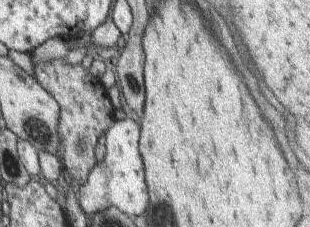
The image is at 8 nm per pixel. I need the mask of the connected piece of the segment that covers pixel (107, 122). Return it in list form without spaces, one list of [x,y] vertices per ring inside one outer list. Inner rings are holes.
[[[55,59],[33,63],[34,77],[46,91],[58,102],[60,144],[56,151],[65,172],[80,187],[85,184],[92,168],[97,164],[94,151],[100,136],[115,122],[114,107],[108,96],[108,90],[96,76],[82,64],[64,63]]]

